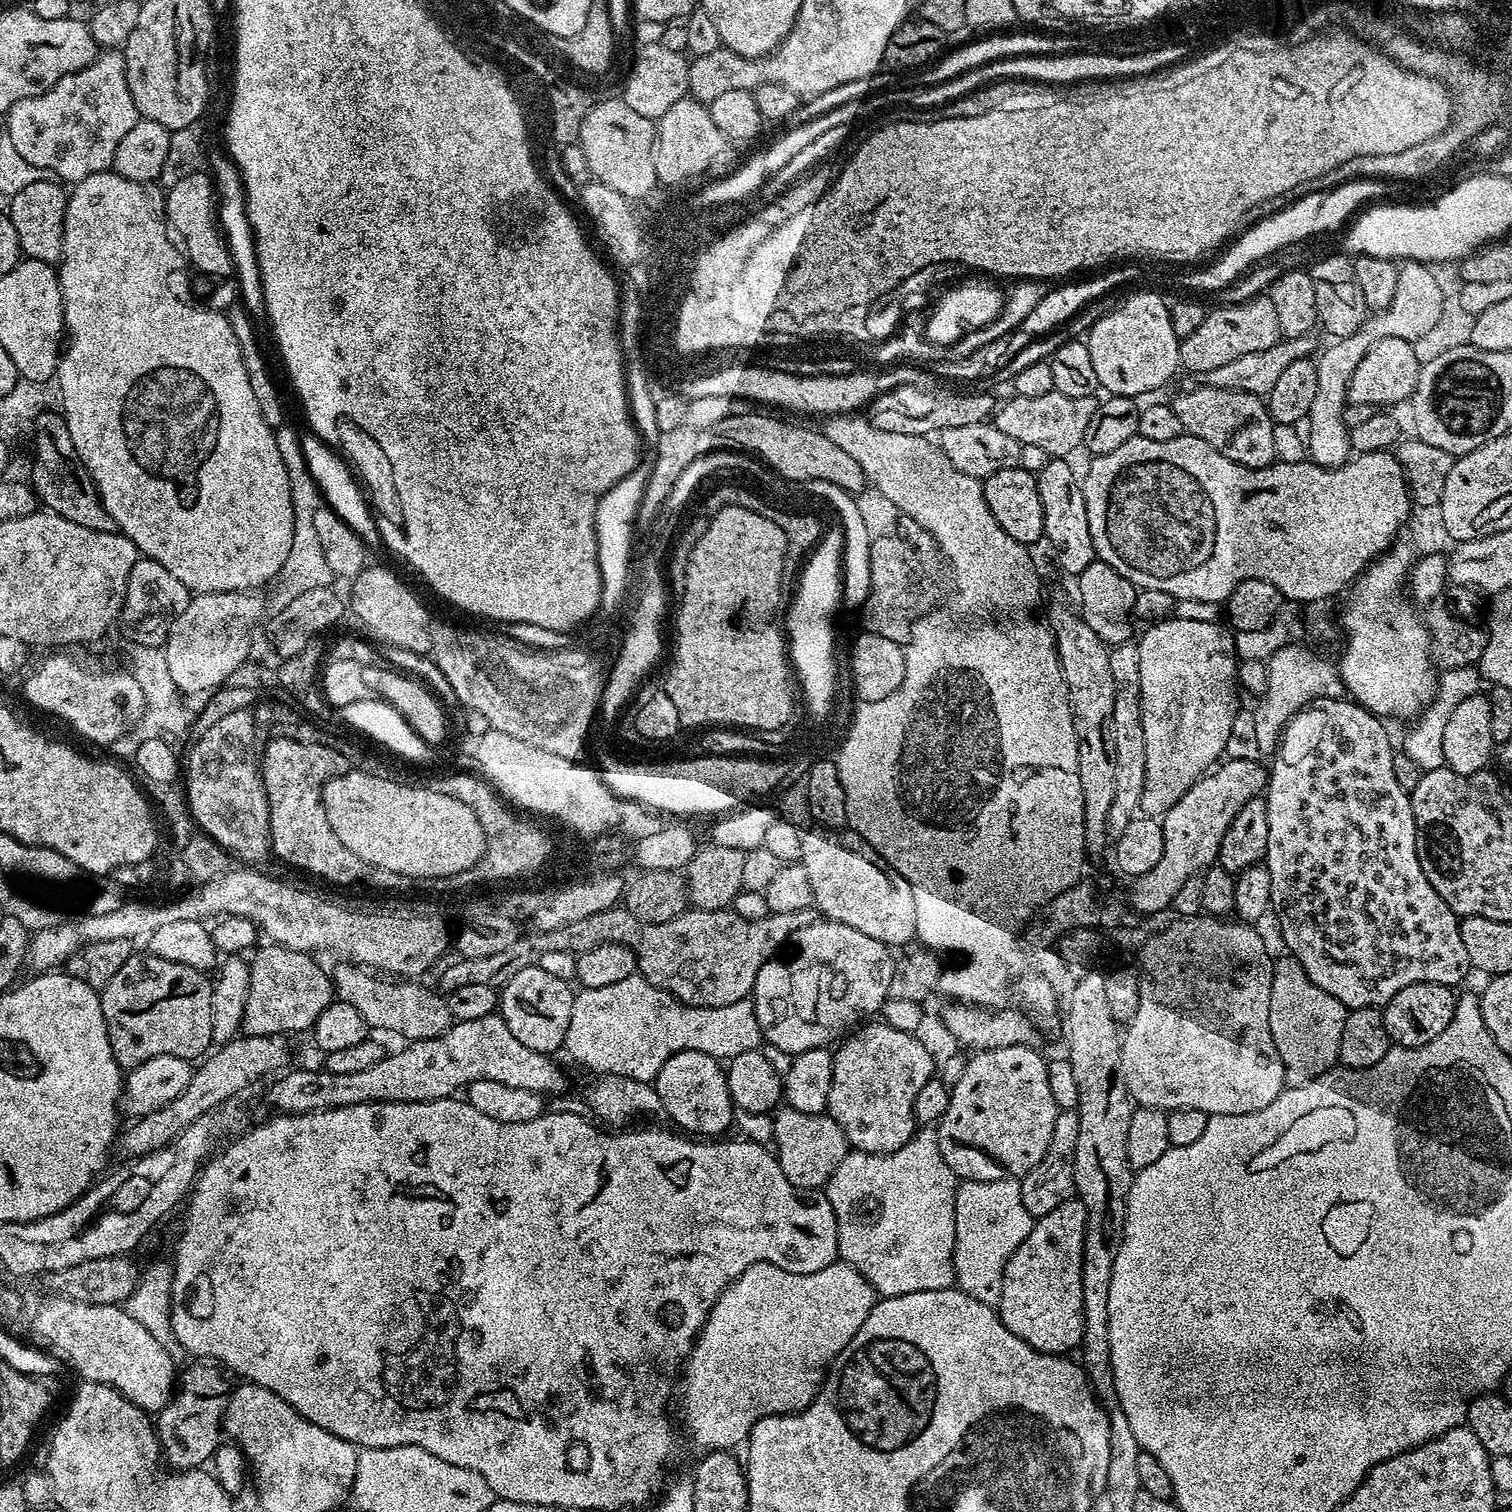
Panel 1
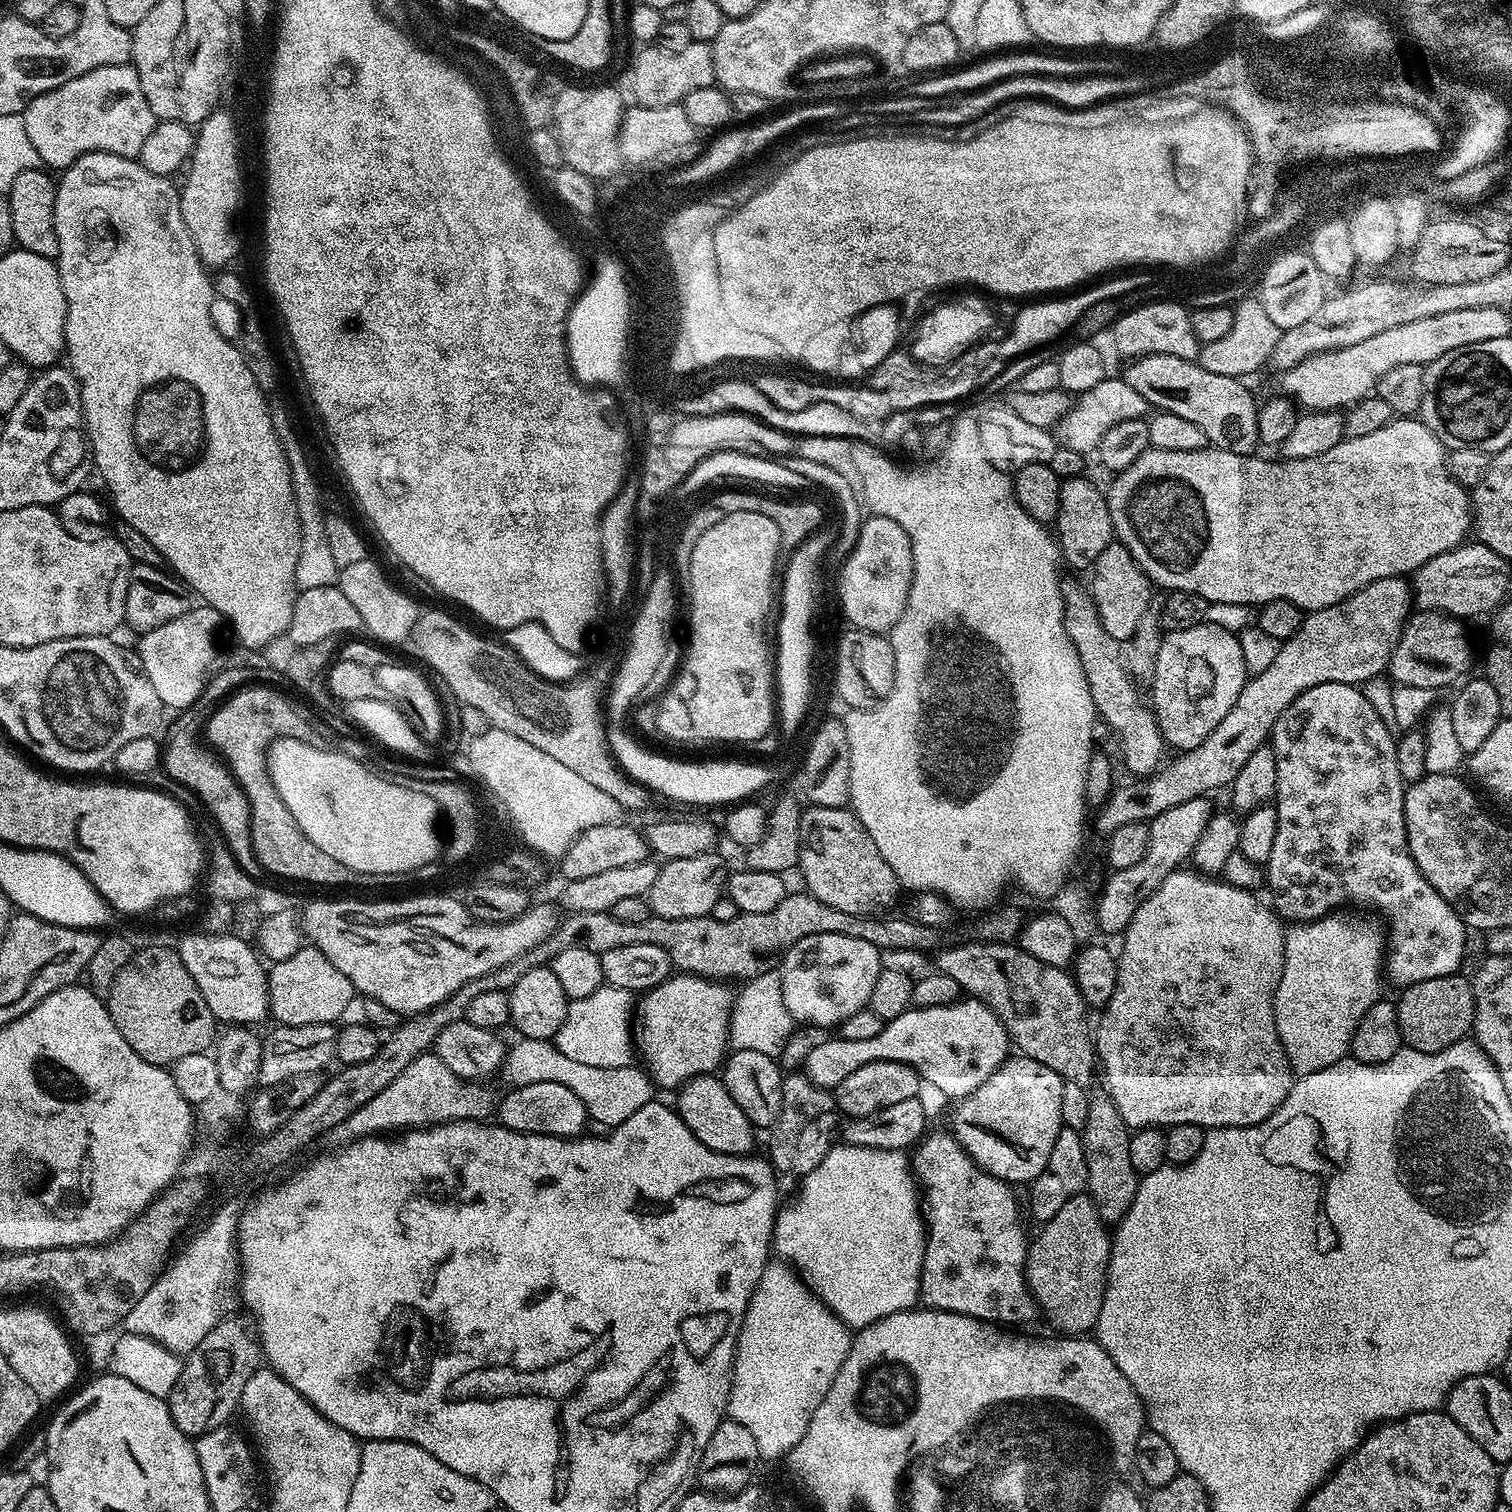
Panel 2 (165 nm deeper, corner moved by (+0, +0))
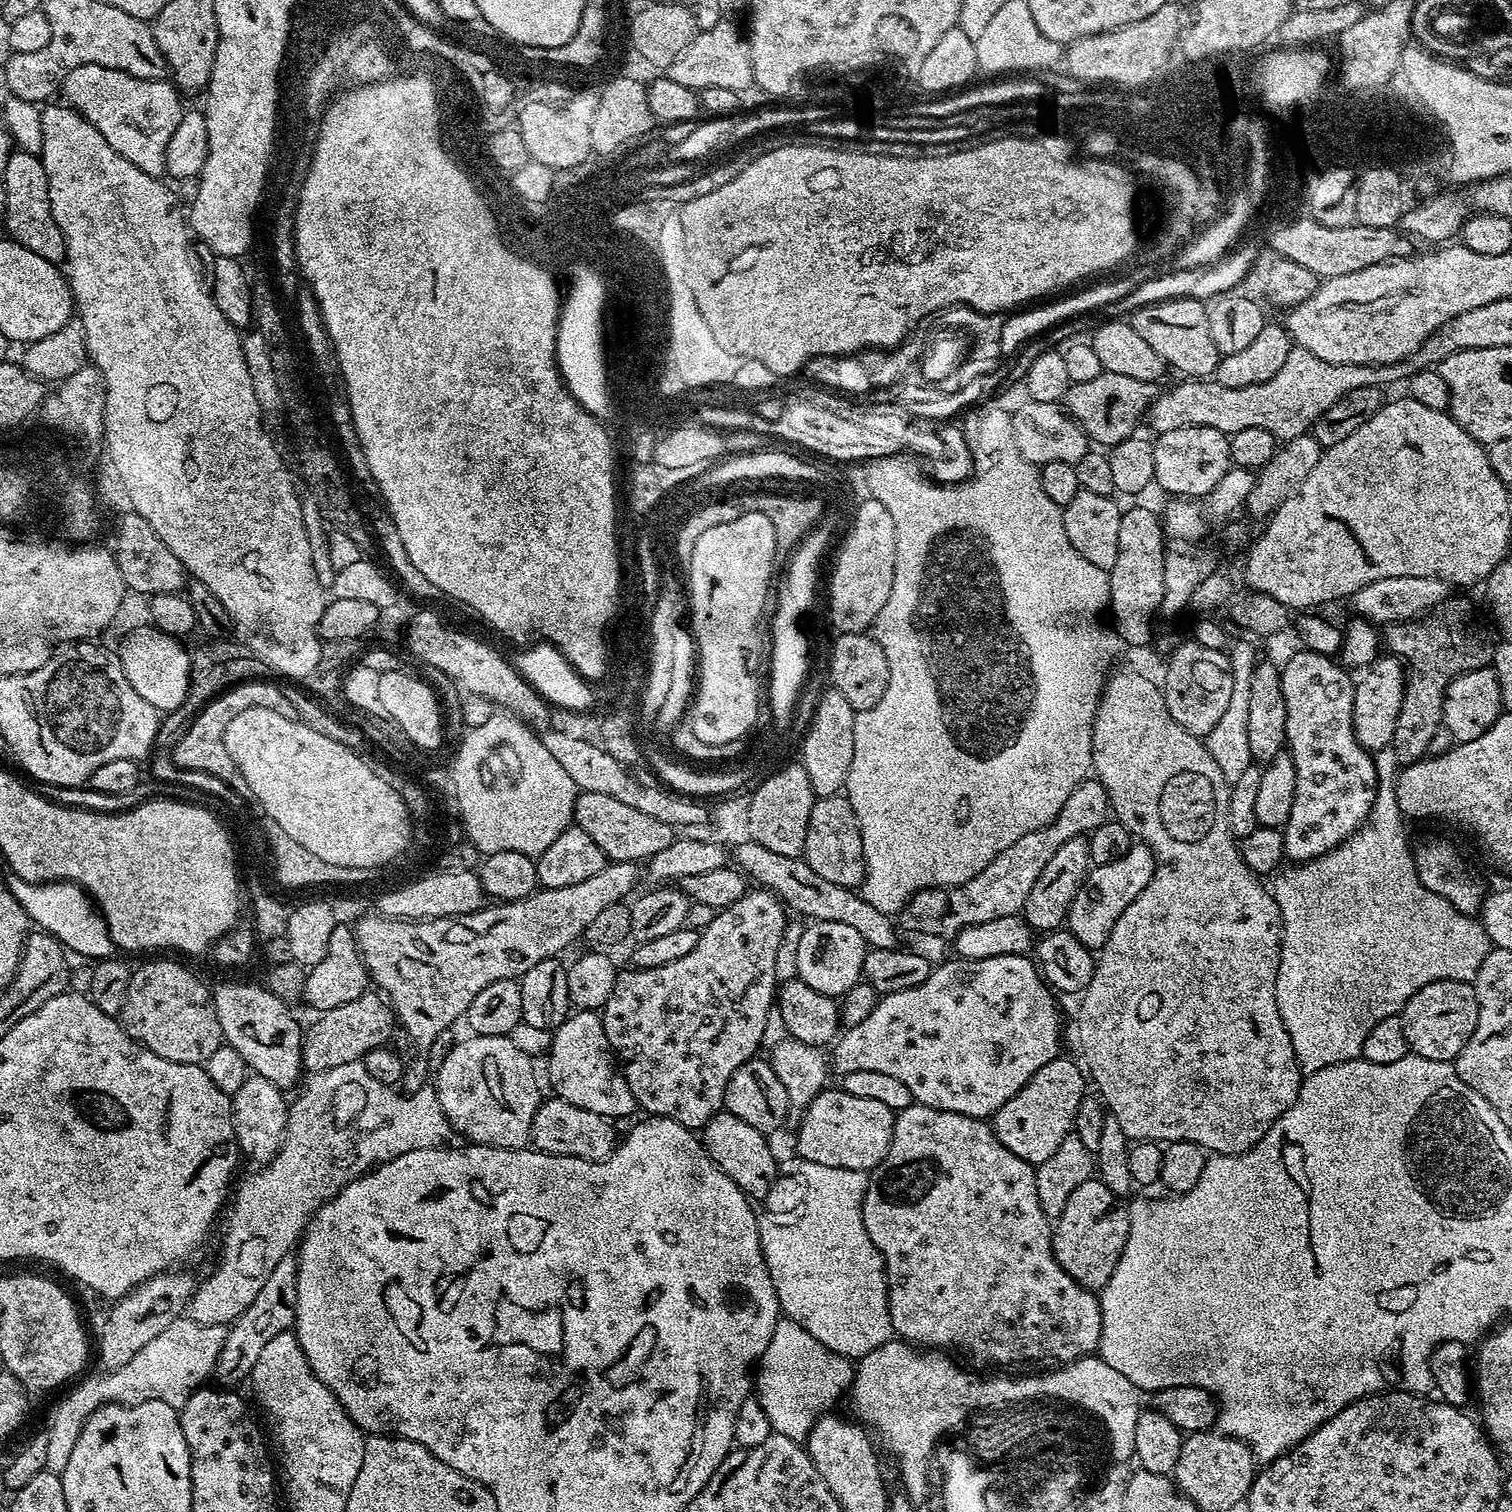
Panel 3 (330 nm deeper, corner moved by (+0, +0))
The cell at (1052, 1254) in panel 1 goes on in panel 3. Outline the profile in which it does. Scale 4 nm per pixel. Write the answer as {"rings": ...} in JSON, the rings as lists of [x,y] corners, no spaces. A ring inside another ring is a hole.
{"rings":[[[1099,1178],[1082,1182],[1066,1202],[1066,1210],[1055,1220],[1052,1230],[1054,1258],[1070,1278],[1074,1278],[1084,1288],[1099,1290],[1110,1282],[1118,1258],[1126,1246],[1130,1234],[1128,1209]]]}

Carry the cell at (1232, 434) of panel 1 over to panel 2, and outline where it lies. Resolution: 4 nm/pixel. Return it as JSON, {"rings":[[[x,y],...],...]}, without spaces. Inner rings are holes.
{"rings":[[[1146,354],[1129,359],[1128,364],[1122,372],[1122,379],[1142,394],[1146,402],[1153,409],[1169,412],[1170,414],[1179,414],[1182,418],[1187,418],[1193,426],[1198,426],[1202,434],[1206,434],[1209,445],[1222,450],[1230,450],[1234,454],[1243,456],[1253,455],[1260,444],[1260,435],[1258,434],[1258,400],[1252,397],[1252,392],[1247,388],[1243,379],[1226,374],[1210,374],[1196,360],[1187,360],[1186,358],[1174,358],[1174,354]]]}

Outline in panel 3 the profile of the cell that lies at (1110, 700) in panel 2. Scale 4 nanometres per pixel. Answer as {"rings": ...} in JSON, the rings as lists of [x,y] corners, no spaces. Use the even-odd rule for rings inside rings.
{"rings":[[[1116,672],[1104,681],[1104,691],[1096,707],[1096,717],[1092,723],[1092,772],[1100,781],[1108,795],[1108,806],[1114,819],[1126,826],[1137,841],[1147,844],[1156,859],[1154,878],[1150,886],[1122,910],[1122,918],[1114,922],[1110,938],[1096,956],[1094,978],[1090,986],[1079,997],[1080,1009],[1076,1012],[1076,1032],[1080,1035],[1080,1048],[1084,1051],[1083,1063],[1087,1075],[1096,1083],[1095,1091],[1104,1102],[1105,1109],[1122,1126],[1129,1141],[1155,1140],[1173,1144],[1179,1140],[1200,1144],[1209,1153],[1217,1156],[1240,1156],[1250,1150],[1274,1126],[1274,1122],[1298,1098],[1302,1083],[1302,1073],[1290,1034],[1278,1014],[1276,1001],[1276,979],[1280,961],[1280,939],[1284,931],[1280,921],[1278,902],[1272,897],[1269,885],[1246,866],[1240,853],[1237,837],[1232,834],[1228,817],[1228,790],[1230,782],[1218,770],[1218,762],[1210,758],[1207,743],[1201,737],[1187,732],[1166,710],[1164,694],[1159,683],[1140,672]]]}

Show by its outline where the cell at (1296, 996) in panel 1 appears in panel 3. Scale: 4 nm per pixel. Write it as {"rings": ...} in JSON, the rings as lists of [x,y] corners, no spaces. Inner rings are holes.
{"rings":[[[1394,750],[1375,753],[1376,801],[1370,819],[1334,850],[1297,863],[1289,872],[1277,871],[1270,880],[1284,931],[1276,979],[1278,1014],[1282,1014],[1304,1074],[1357,1059],[1364,1051],[1366,1034],[1382,1018],[1399,1016],[1422,986],[1439,980],[1475,981],[1478,966],[1494,947],[1476,916],[1462,914],[1446,898],[1422,886],[1414,848],[1411,843],[1408,845],[1408,832],[1404,829],[1406,817],[1398,806],[1396,777],[1402,765],[1392,764],[1393,753]]]}

